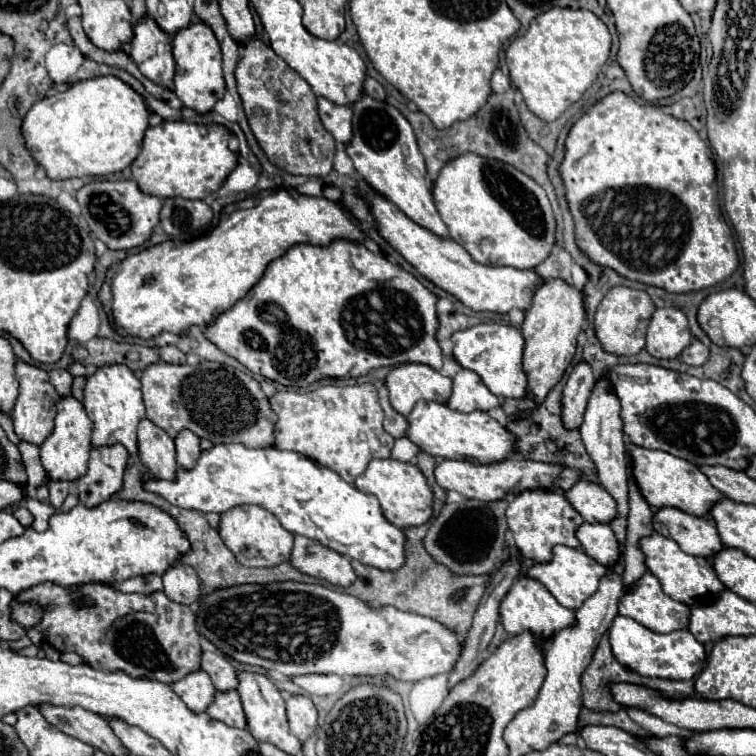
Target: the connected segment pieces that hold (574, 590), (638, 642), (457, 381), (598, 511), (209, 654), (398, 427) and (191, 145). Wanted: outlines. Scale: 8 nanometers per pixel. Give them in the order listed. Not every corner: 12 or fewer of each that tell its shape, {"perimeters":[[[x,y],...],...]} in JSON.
{"perimeters":[[[554,546],[528,576],[570,610],[598,590],[606,566],[582,548]],[[616,616],[618,662],[640,676],[690,680],[706,664],[688,630]],[[472,370],[452,378],[448,408],[474,412],[500,406]],[[582,478],[564,498],[584,522],[610,522],[614,498]],[[204,650],[200,668],[216,690],[238,686],[234,666],[220,652]],[[378,390],[384,410],[384,430],[394,438],[404,436],[408,422],[390,406],[388,390]],[[222,124],[148,128],[132,176],[158,198],[206,198],[238,166]]]}

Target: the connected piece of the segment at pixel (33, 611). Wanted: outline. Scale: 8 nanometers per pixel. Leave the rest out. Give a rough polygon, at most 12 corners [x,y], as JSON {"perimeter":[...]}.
{"perimeter":[[12,602],[12,618],[24,628],[40,622],[36,604]]}

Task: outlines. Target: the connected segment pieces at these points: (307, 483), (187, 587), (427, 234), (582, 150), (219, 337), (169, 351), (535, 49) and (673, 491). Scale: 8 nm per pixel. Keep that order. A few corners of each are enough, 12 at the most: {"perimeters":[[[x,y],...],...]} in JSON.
{"perimeters":[[[216,444],[146,490],[220,514],[258,504],[288,532],[396,570],[376,496],[298,452]],[[180,564],[164,572],[164,594],[178,604],[200,598],[198,574]],[[384,196],[366,200],[382,238],[476,312],[530,308],[544,278],[478,264]],[[624,92],[574,122],[576,244],[668,292],[738,254],[712,152]],[[296,244],[204,336],[304,388],[442,368],[438,296],[366,246]],[[176,346],[160,348],[160,360],[186,364],[186,354]],[[550,8],[506,50],[526,106],[556,120],[596,80],[610,32]],[[630,444],[630,474],[654,508],[708,516],[724,498],[684,458]]]}

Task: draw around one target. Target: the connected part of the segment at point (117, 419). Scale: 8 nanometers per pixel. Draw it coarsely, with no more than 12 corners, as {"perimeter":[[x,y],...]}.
{"perimeter":[[126,364],[96,368],[84,386],[92,444],[136,454],[146,416]]}

